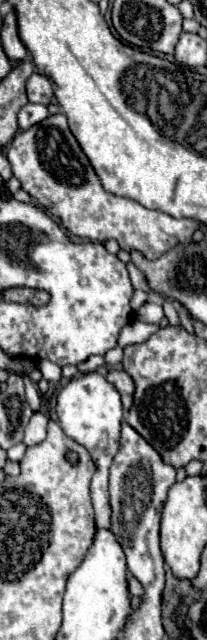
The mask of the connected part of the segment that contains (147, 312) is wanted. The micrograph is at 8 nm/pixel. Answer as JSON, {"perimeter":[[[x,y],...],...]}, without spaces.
{"perimeter":[[[144,303],[136,312],[137,320],[149,324],[159,324],[164,317],[164,311],[161,305],[155,303]]]}

